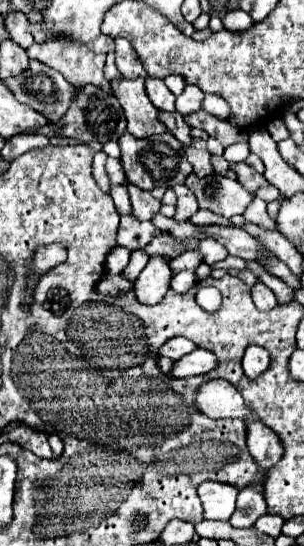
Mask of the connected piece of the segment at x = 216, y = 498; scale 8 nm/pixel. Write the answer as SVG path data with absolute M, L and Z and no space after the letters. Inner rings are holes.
M206 481L198 487L198 495L202 499L206 519L228 521L232 517L236 507L236 495L238 495L238 489L234 485Z

